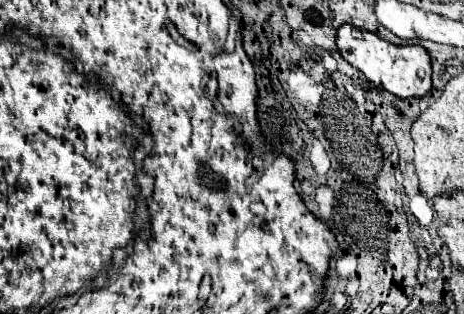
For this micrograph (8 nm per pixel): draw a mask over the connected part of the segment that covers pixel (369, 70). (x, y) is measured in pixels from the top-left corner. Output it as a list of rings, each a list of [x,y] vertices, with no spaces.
[[[343,25],[337,31],[337,49],[341,57],[359,69],[375,87],[389,91],[401,99],[423,97],[431,89],[431,59],[427,49],[419,45],[393,45],[375,33],[357,29],[353,25]]]

